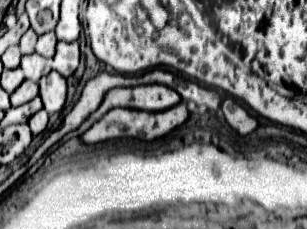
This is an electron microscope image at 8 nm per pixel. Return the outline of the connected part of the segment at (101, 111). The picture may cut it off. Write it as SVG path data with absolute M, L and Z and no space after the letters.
M146 84L146 86L134 86L134 88L112 88L106 94L100 108L92 116L88 116L88 122L84 122L78 130L70 132L66 136L66 140L74 138L74 136L82 136L94 122L98 122L108 110L112 110L116 106L158 112L158 110L168 110L170 106L176 106L180 102L182 102L180 94L176 94L176 90L172 90L164 84Z

